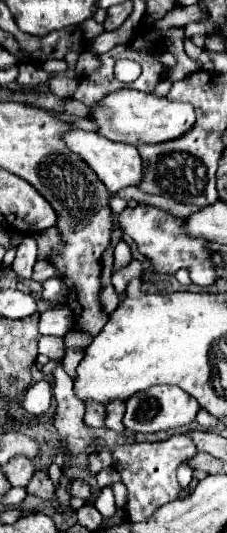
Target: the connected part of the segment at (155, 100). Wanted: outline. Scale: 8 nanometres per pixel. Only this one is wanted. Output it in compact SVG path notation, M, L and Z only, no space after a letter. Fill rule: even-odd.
M120 89L104 97L98 105L92 107L92 121L100 127L100 135L110 137L112 141L142 145L142 143L164 143L180 139L186 135L194 123L194 107L190 103L174 103L166 97L156 97L150 93L138 93L130 89Z

